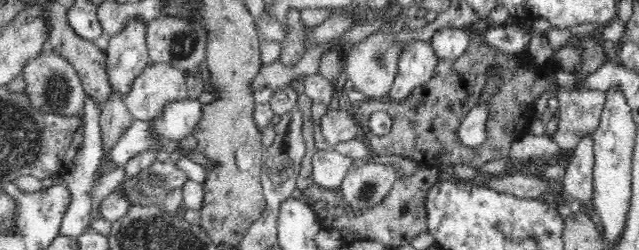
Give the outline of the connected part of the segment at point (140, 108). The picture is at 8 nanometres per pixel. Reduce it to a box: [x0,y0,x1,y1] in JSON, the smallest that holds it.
[123,63,188,122]

